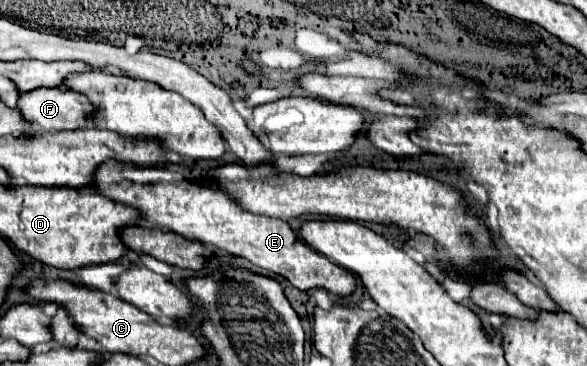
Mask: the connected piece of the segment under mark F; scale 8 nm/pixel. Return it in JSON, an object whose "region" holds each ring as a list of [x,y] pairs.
{"region":[[[36,88],[22,94],[18,108],[38,132],[86,128],[86,118],[94,114],[84,94],[60,88]]]}

